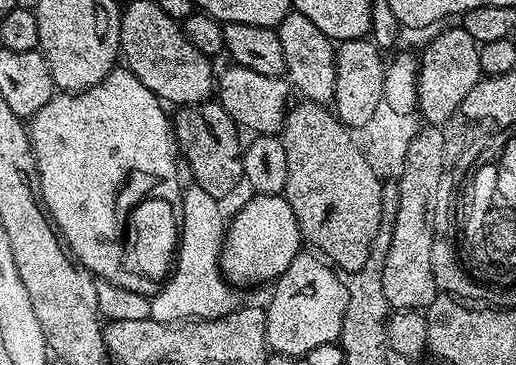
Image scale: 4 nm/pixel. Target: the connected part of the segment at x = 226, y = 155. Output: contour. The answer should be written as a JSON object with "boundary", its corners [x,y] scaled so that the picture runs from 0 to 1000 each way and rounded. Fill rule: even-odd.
{"boundary":[[[421,274],[390,277],[384,288],[355,288],[335,312],[337,381],[345,392],[349,430],[364,441],[378,479],[376,504],[403,532],[436,545],[446,526],[473,496],[469,425],[473,386],[461,378],[463,345],[434,304]]]}

